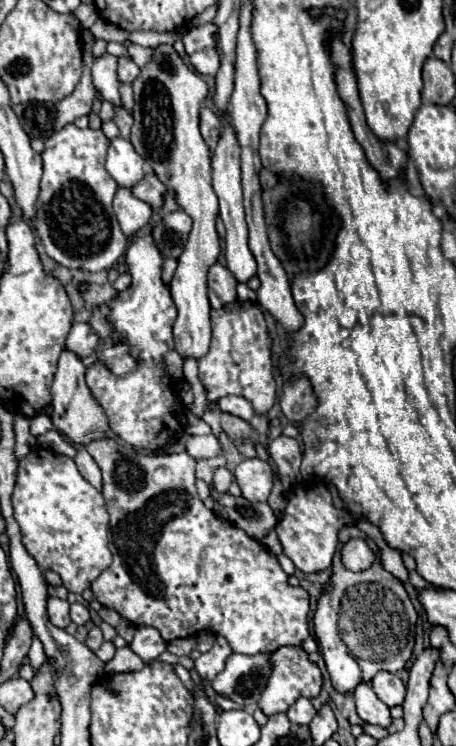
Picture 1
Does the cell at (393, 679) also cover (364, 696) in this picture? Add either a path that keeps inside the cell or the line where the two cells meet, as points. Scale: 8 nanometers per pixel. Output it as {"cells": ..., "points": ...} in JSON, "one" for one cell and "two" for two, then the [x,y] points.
{"cells":"two","points":[[370,683],[373,687],[373,690],[375,691],[375,694],[377,695],[377,698],[379,698],[381,702],[384,702],[387,706],[390,707]]}

